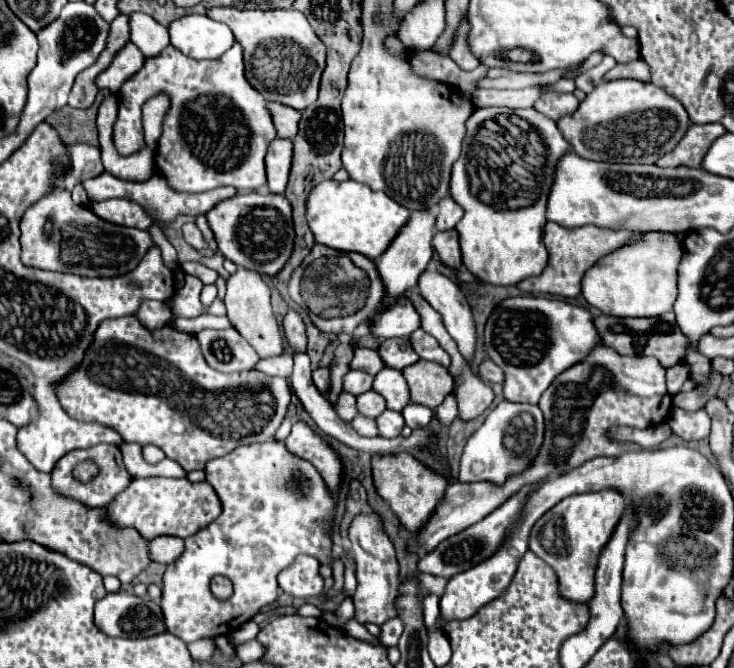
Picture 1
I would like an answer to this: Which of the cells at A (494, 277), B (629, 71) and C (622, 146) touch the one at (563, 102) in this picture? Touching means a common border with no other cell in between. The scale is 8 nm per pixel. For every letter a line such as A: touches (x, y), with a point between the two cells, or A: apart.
A: touches (544, 114)
B: apart
C: touches (569, 113)

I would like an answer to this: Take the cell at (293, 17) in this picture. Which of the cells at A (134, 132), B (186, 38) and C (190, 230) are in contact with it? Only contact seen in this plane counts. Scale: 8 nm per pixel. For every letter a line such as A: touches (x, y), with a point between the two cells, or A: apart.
A: touches (245, 75)
B: touches (224, 23)
C: apart

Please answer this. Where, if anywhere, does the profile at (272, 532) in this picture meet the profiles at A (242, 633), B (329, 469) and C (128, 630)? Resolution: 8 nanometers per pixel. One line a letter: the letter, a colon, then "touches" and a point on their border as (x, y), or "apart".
A: touches (239, 626)
B: touches (311, 464)
C: touches (163, 617)

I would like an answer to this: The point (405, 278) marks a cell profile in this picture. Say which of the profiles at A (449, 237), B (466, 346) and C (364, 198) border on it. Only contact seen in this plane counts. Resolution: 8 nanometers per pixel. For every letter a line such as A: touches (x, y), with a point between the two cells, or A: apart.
A: touches (432, 244)
B: touches (419, 277)
C: touches (394, 236)

